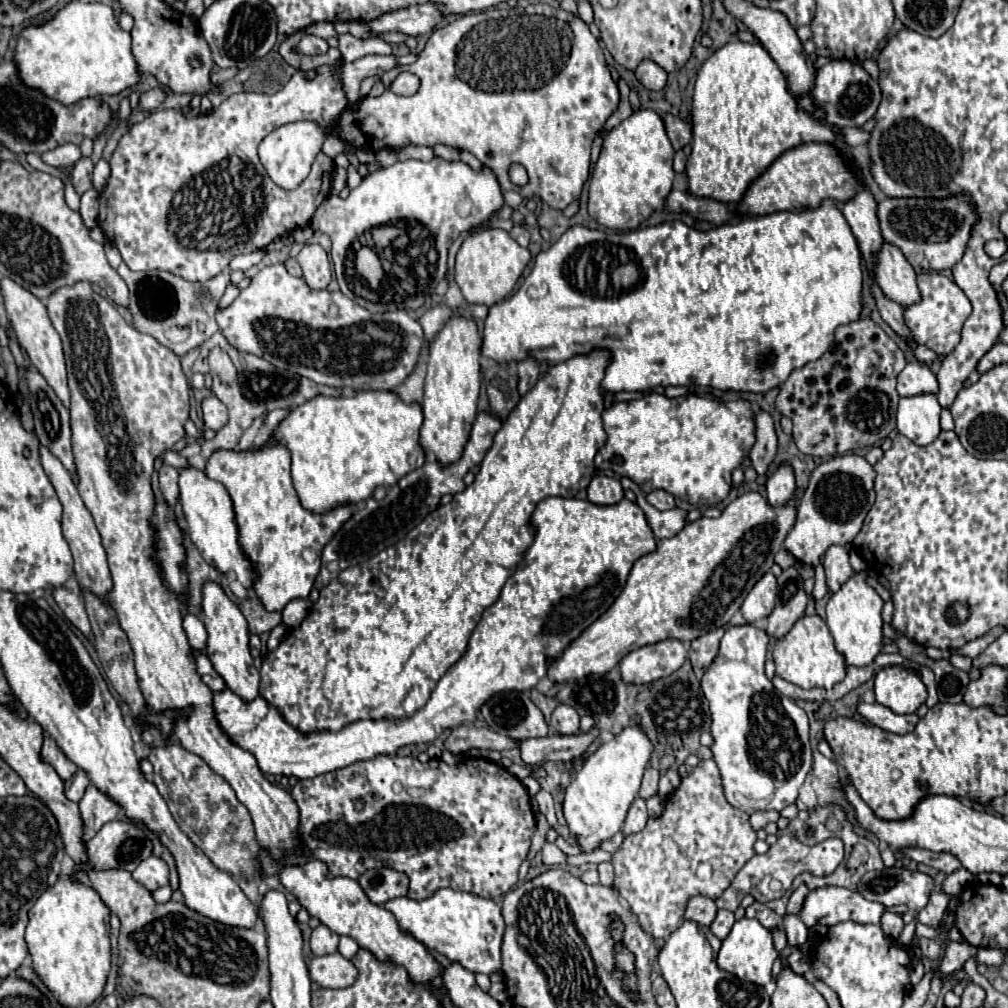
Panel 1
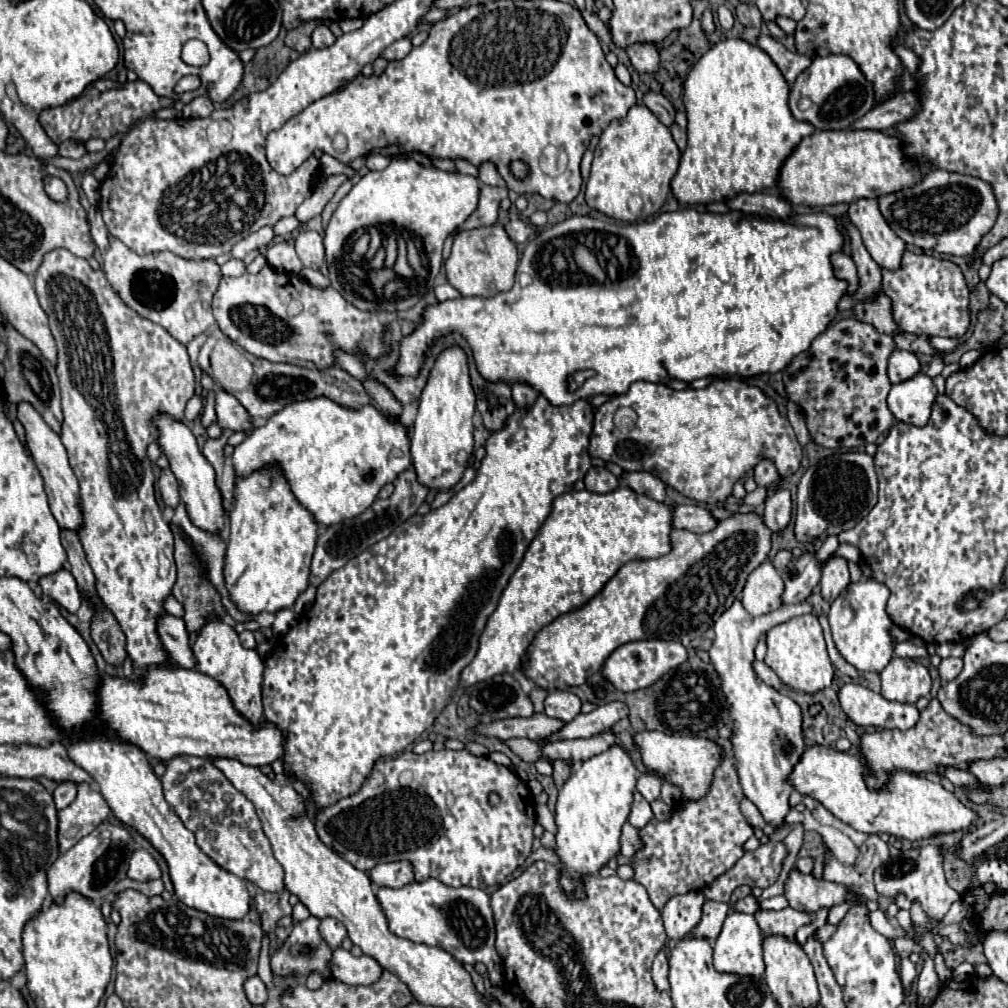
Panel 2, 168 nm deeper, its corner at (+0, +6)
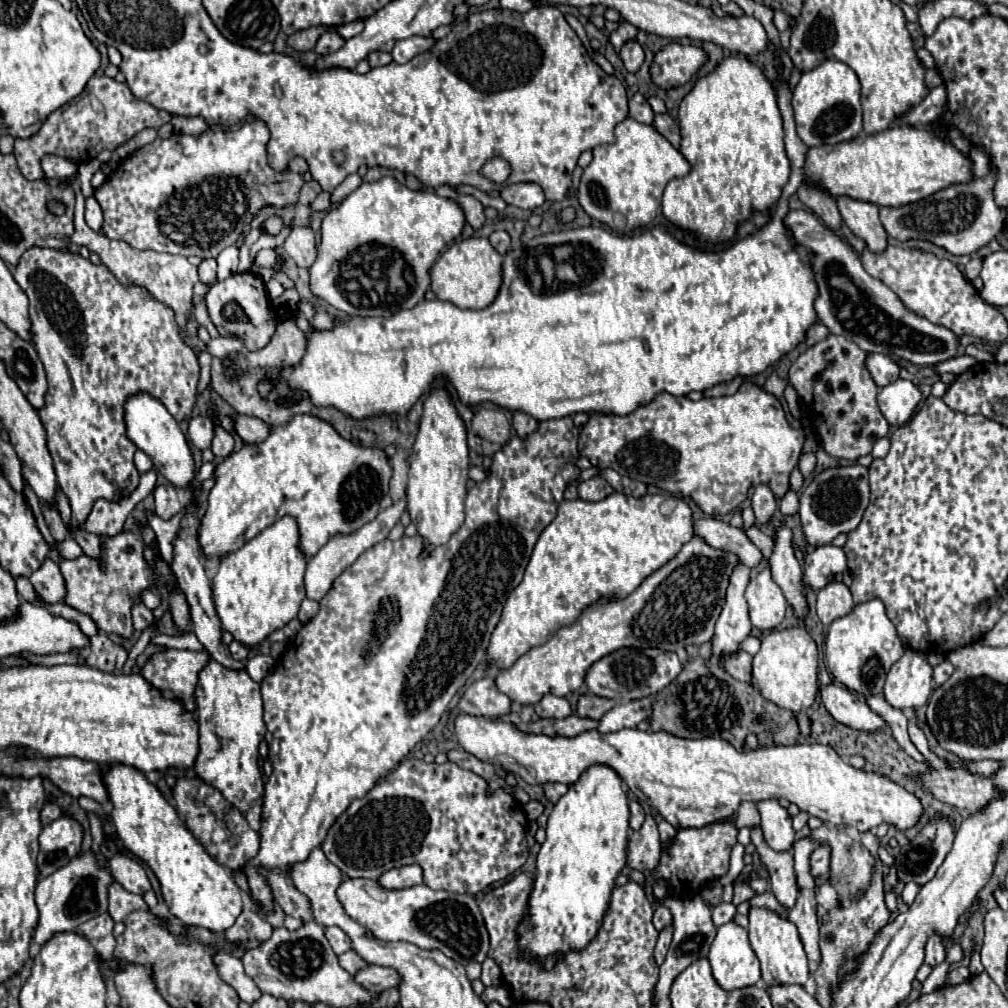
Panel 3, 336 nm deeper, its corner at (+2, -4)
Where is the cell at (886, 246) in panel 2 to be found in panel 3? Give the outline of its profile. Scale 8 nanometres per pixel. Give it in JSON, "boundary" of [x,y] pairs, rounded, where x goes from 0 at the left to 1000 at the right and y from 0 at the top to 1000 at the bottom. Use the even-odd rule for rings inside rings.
{"boundary":[[[829,194],[831,208],[841,226],[859,240],[865,250],[875,250],[879,240],[879,228],[871,218],[871,204],[865,200],[847,198],[843,194]]]}

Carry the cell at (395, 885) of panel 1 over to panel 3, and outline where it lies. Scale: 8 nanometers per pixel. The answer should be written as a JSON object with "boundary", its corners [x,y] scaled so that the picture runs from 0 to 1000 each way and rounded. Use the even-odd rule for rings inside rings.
{"boundary":[[[415,857],[407,859],[397,859],[381,865],[375,875],[385,881],[385,883],[395,883],[395,881],[407,881],[413,877],[419,877],[419,861]]]}

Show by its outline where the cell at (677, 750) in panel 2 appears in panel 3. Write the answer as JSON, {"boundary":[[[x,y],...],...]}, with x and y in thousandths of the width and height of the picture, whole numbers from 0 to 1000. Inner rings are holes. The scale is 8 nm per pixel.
{"boundary":[[[454,708],[450,712],[450,726],[454,738],[468,750],[488,760],[496,760],[504,766],[514,768],[526,780],[544,778],[544,776],[558,776],[558,778],[571,778],[573,772],[589,758],[605,760],[617,776],[631,788],[637,800],[645,800],[655,806],[655,810],[665,815],[671,823],[675,821],[698,821],[710,815],[728,815],[734,796],[740,794],[764,794],[764,792],[780,792],[782,796],[790,798],[794,804],[802,806],[804,810],[813,812],[815,815],[825,817],[843,817],[853,825],[867,823],[871,817],[881,815],[889,821],[897,823],[911,815],[915,808],[913,794],[899,786],[895,780],[887,778],[881,772],[875,772],[867,766],[851,764],[839,758],[823,740],[817,738],[790,738],[790,740],[766,740],[766,742],[750,742],[734,746],[722,734],[698,732],[698,734],[675,734],[663,726],[637,726],[633,722],[619,722],[615,726],[597,728],[593,724],[577,726],[575,730],[540,730],[540,728],[526,728],[518,726],[508,716],[498,714],[484,714],[482,710],[464,710]]]}

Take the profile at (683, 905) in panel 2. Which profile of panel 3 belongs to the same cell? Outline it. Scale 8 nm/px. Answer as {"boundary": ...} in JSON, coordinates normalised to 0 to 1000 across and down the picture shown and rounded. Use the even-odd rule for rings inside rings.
{"boundary":[[[651,899],[647,915],[649,915],[649,921],[651,921],[651,923],[657,923],[659,919],[667,917],[667,907],[665,907],[665,903],[659,901],[659,899]]]}

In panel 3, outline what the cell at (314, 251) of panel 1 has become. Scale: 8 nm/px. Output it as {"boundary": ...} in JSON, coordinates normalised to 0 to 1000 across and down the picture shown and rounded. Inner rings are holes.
{"boundary":[[[292,224],[282,240],[282,250],[300,266],[308,266],[313,258],[313,236],[308,224]]]}

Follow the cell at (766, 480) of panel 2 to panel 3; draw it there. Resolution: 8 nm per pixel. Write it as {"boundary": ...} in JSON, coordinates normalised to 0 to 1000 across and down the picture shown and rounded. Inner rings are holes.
{"boundary":[[[758,480],[750,482],[748,492],[746,492],[746,506],[750,510],[750,520],[762,520],[770,508],[770,504],[772,504],[772,500],[770,500],[766,486]]]}

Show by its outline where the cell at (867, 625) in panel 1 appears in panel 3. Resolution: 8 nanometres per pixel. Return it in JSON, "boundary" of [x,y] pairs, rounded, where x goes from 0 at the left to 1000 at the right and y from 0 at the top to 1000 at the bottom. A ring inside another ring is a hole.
{"boundary":[[[871,593],[847,601],[843,609],[827,615],[821,621],[819,663],[829,677],[837,679],[841,685],[853,690],[875,688],[881,663],[889,655],[893,655],[895,649],[897,649],[897,641],[889,629],[887,619],[881,615],[877,607],[877,599]]]}

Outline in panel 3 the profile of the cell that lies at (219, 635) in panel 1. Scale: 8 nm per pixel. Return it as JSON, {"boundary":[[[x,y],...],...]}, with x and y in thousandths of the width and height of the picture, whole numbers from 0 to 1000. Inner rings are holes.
{"boundary":[[[208,655],[198,667],[194,698],[198,750],[194,752],[192,768],[196,774],[214,782],[240,808],[244,808],[262,786],[256,759],[258,734],[264,726],[260,714],[258,679],[254,679],[242,665],[226,665],[220,659],[214,659],[214,655]]]}

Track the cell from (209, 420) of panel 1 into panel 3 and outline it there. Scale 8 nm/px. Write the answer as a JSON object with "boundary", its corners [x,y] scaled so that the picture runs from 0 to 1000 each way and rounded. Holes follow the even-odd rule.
{"boundary":[[[232,411],[232,419],[234,419],[234,429],[246,440],[262,438],[266,435],[266,431],[268,431],[268,423],[262,421],[262,417],[258,417],[258,415]]]}

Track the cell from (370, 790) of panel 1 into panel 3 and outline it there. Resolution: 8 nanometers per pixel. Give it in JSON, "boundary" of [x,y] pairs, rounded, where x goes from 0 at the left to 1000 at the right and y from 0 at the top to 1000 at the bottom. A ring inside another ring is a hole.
{"boundary":[[[407,752],[397,756],[361,792],[355,792],[345,800],[345,804],[325,823],[319,843],[325,853],[347,871],[373,873],[391,859],[417,857],[425,881],[470,889],[486,877],[502,873],[522,855],[522,810],[516,796],[500,784],[484,788],[484,776],[466,764],[460,764],[450,756],[423,758],[421,754]]]}

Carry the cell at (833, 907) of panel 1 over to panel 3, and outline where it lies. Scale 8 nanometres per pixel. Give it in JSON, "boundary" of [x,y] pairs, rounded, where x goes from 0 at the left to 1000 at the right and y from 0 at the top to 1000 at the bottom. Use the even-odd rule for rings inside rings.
{"boundary":[[[754,819],[744,821],[744,831],[746,831],[746,837],[750,839],[750,845],[754,849],[756,861],[764,869],[764,881],[766,881],[768,889],[780,901],[788,901],[790,891],[792,891],[792,879],[790,879],[790,869],[788,869],[786,847],[784,845],[780,845],[780,847],[768,845],[758,835],[758,829],[756,829]]]}

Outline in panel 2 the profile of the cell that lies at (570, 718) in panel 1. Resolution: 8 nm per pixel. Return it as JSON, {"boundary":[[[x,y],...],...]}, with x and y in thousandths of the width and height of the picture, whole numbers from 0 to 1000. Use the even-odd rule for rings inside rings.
{"boundary":[[[558,685],[558,687],[546,687],[540,700],[542,700],[542,708],[546,712],[565,716],[575,708],[577,696],[575,696],[575,692],[571,688]]]}

